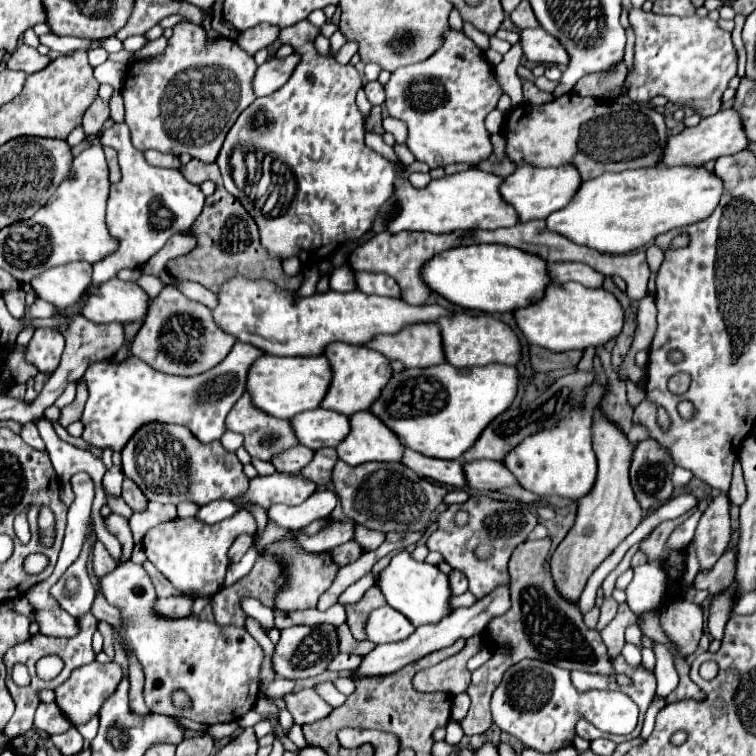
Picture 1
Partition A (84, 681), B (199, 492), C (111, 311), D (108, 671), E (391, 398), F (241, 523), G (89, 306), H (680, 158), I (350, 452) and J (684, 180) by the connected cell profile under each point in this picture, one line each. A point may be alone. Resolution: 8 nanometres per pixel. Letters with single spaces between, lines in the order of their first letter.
A D
B
C G
E
F
H
I
J

